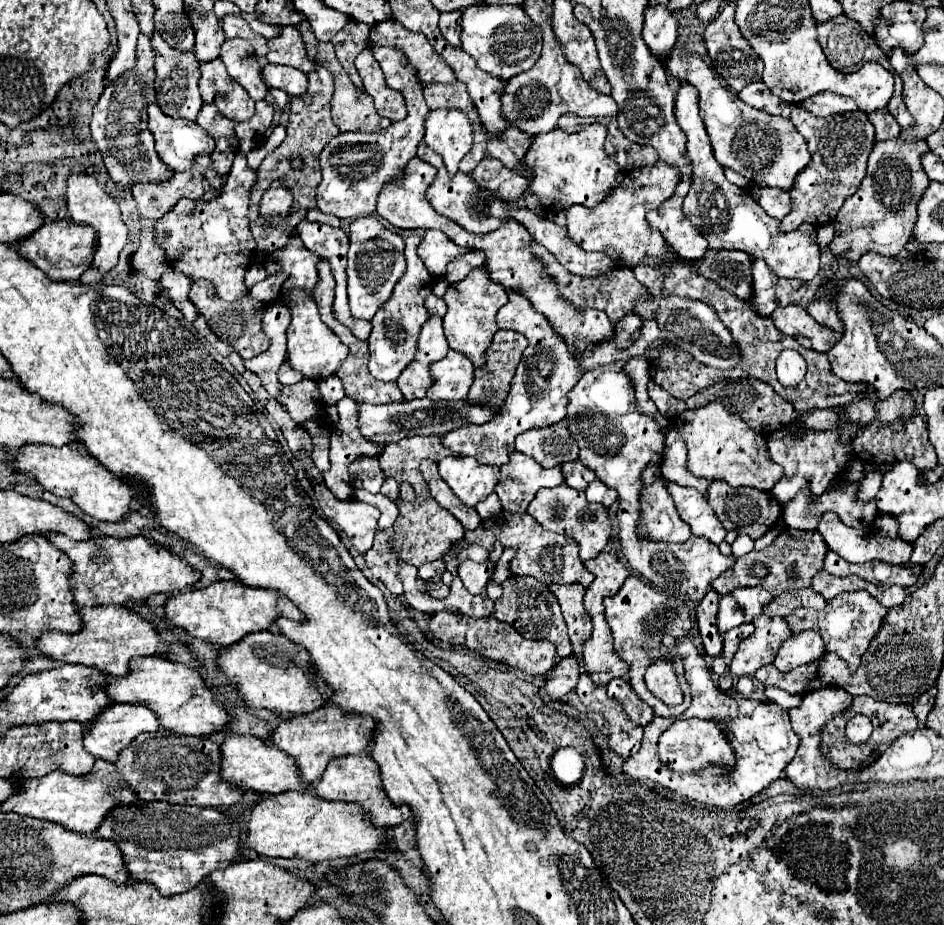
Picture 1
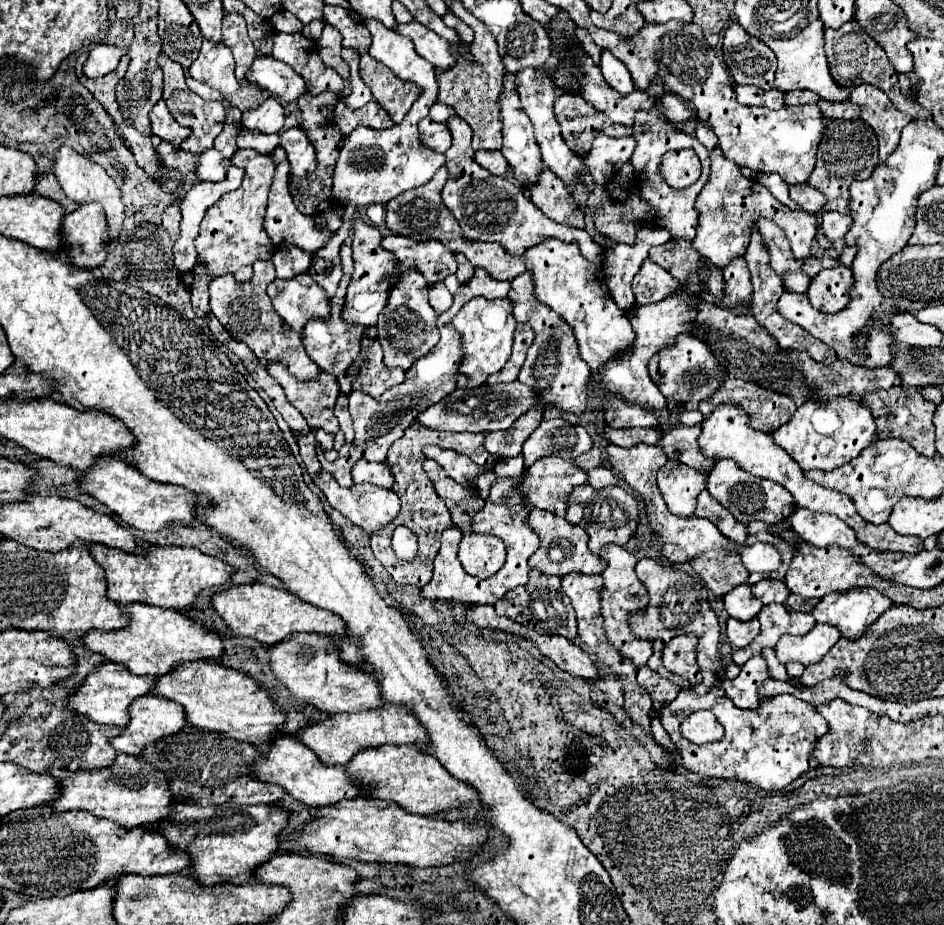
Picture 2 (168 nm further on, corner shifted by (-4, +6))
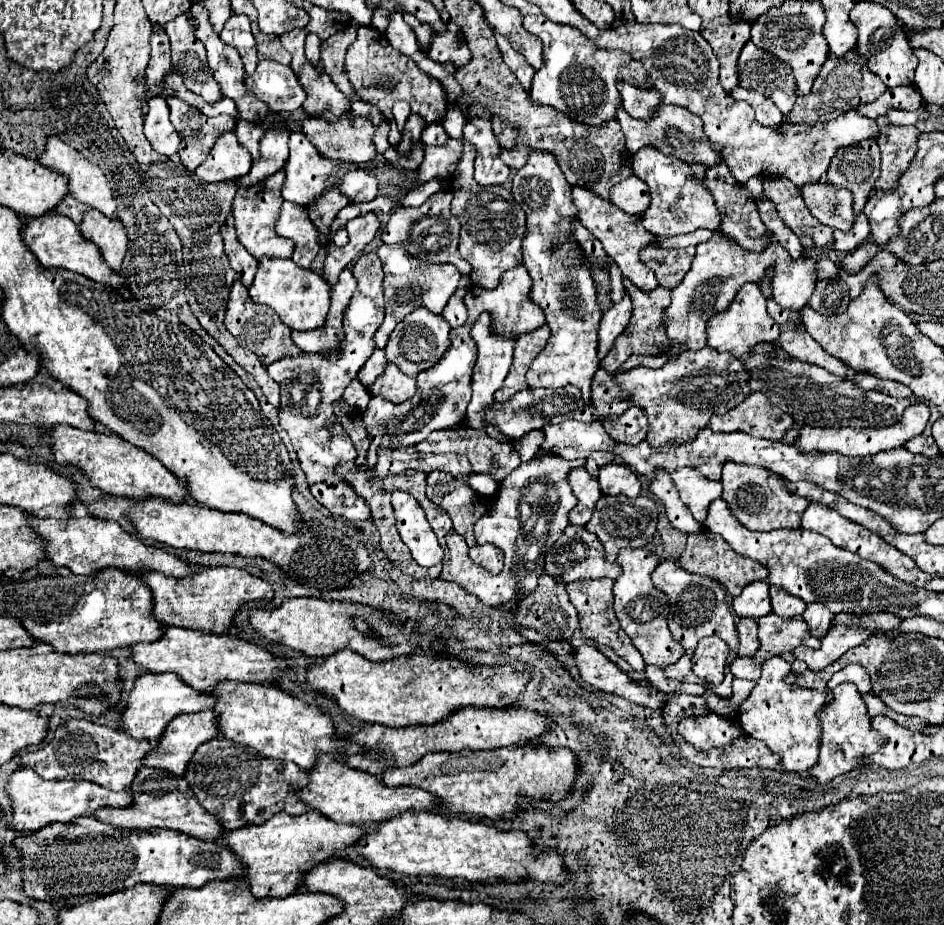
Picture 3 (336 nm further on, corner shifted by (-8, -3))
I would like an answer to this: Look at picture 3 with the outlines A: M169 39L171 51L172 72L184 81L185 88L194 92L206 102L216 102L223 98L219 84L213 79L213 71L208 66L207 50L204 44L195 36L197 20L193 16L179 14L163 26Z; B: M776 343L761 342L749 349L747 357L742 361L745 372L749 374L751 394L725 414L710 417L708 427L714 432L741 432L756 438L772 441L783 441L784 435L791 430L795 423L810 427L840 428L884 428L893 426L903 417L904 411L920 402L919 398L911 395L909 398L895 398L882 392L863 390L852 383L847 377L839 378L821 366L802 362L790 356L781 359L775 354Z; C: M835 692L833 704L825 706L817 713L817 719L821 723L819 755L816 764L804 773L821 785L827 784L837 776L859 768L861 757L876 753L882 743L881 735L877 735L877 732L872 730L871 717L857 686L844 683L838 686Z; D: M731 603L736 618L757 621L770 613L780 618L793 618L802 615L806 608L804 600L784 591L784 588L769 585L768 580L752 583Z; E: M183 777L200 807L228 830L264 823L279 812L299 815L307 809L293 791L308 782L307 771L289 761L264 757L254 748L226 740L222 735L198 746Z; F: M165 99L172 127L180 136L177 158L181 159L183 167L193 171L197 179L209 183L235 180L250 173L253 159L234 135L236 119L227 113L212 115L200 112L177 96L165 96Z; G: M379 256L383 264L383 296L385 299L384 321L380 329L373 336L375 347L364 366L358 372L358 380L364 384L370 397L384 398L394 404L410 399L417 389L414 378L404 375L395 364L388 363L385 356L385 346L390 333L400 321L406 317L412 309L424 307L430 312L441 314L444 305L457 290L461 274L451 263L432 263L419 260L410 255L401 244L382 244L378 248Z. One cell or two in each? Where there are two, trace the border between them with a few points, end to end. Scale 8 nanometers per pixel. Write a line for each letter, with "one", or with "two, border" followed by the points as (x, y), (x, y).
A: one
B: two, border (751, 392), (758, 391), (762, 393), (771, 403), (785, 411), (795, 422)
C: one
D: two, border (769, 585), (768, 594), (772, 612)
E: one
F: two, border (233, 131), (222, 133), (203, 162), (193, 171)
G: two, border (387, 363), (377, 376), (366, 388)

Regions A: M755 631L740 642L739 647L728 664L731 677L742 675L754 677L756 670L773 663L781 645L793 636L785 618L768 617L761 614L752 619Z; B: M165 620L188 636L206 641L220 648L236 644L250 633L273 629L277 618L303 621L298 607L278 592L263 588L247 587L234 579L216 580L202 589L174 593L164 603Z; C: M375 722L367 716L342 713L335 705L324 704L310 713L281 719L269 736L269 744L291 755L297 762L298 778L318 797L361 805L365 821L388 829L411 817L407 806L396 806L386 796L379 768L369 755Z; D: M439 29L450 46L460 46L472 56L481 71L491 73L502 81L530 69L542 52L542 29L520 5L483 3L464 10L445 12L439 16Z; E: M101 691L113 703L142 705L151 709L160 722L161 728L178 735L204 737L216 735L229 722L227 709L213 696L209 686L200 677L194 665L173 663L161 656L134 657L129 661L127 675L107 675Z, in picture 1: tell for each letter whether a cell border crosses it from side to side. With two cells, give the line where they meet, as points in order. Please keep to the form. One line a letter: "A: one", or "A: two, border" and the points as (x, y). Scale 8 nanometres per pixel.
A: one
B: one
C: two, border (367, 749), (353, 754), (334, 756), (327, 763), (321, 776), (311, 788)
D: two, border (462, 10), (461, 16), (458, 19), (460, 25), (459, 45)
E: one

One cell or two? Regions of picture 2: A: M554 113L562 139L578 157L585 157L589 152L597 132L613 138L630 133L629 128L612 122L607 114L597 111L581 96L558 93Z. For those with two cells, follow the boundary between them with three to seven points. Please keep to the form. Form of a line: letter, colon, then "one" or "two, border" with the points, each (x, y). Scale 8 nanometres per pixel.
A: one

